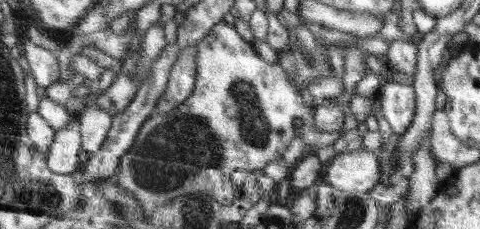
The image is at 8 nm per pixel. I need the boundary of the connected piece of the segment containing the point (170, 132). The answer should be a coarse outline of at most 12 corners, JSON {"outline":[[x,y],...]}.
{"outline":[[233,25],[196,45],[114,183],[142,206],[235,195],[231,173],[321,132],[279,63]]}

